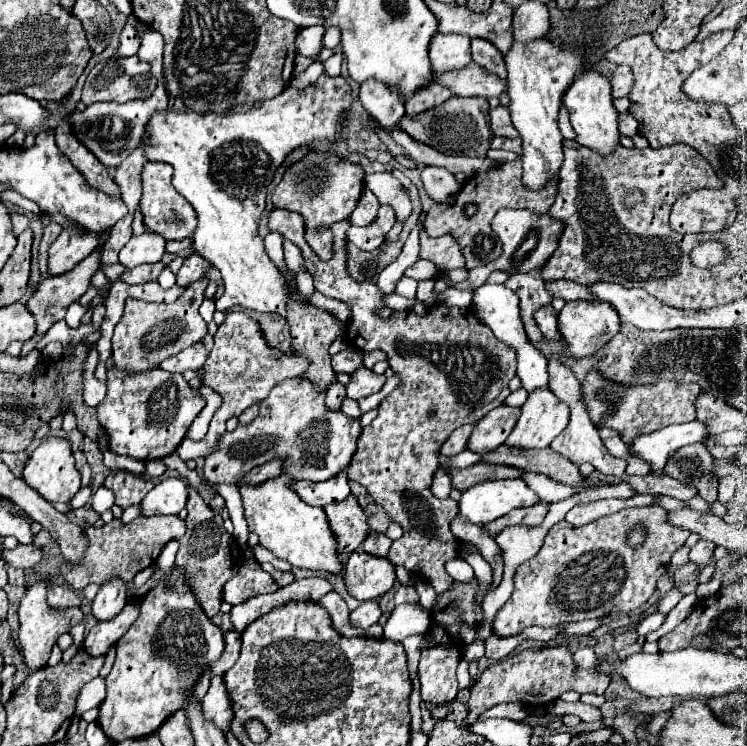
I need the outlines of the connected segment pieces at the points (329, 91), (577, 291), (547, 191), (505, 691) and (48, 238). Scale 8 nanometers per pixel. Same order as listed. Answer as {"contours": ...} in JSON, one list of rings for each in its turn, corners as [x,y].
{"contours":[[[[321,75],[319,81],[307,89],[287,87],[281,95],[273,99],[263,99],[257,103],[241,103],[229,111],[221,113],[195,113],[195,111],[175,111],[163,109],[149,117],[141,145],[145,145],[147,161],[163,161],[173,165],[173,187],[193,205],[199,217],[199,225],[193,233],[195,251],[215,265],[225,281],[225,293],[217,299],[217,309],[226,312],[233,305],[241,305],[259,313],[277,313],[287,317],[287,287],[285,279],[269,259],[263,239],[257,233],[261,213],[265,211],[267,187],[275,175],[275,169],[299,145],[311,141],[335,139],[339,133],[339,117],[351,105],[351,89],[343,77]]],[[[553,281],[553,283],[546,283],[547,290],[555,297],[561,297],[565,301],[597,301],[597,297],[593,293],[589,293],[587,287],[577,285],[573,281]]],[[[511,161],[511,163],[491,167],[489,171],[467,179],[465,187],[459,191],[457,199],[447,209],[433,205],[431,211],[427,213],[425,231],[431,237],[451,235],[457,241],[457,245],[461,247],[461,253],[467,261],[467,269],[487,265],[501,255],[501,241],[491,231],[491,219],[495,217],[497,209],[503,209],[503,207],[529,209],[535,215],[545,215],[555,201],[557,183],[559,183],[559,179],[551,181],[543,191],[527,191],[521,185],[521,163],[519,161]]],[[[565,645],[553,647],[553,649],[527,649],[499,663],[491,663],[489,669],[477,679],[475,687],[471,689],[471,697],[469,697],[471,711],[465,719],[465,727],[473,725],[483,711],[487,711],[491,705],[497,705],[497,703],[515,701],[527,707],[547,707],[565,691],[577,691],[579,695],[583,693],[603,695],[607,685],[609,685],[607,675],[577,667],[573,663],[571,651]]],[[[57,223],[43,225],[43,237],[41,237],[41,243],[39,243],[39,267],[41,267],[41,275],[47,273],[47,249],[57,239],[57,235],[61,233],[61,229],[63,227],[57,225]]]]}

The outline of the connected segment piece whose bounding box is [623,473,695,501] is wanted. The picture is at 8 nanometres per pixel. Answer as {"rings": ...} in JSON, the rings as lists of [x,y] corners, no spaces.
{"rings":[[[625,475],[623,481],[627,481],[637,493],[651,493],[651,495],[671,495],[675,499],[691,499],[695,497],[695,489],[691,485],[683,485],[679,481],[673,481],[667,475],[645,475],[645,477],[633,477],[633,475]]]}

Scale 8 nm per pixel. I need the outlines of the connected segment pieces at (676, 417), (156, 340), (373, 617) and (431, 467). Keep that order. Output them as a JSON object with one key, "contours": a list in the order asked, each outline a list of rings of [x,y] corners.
{"contours":[[[[589,371],[581,383],[583,403],[595,427],[609,427],[619,433],[623,443],[629,447],[629,439],[647,435],[673,423],[685,423],[695,419],[695,399],[701,393],[697,383],[675,383],[659,381],[641,387],[625,387],[623,383],[609,383],[599,371]]],[[[209,279],[191,283],[175,303],[145,303],[139,299],[125,299],[125,311],[113,333],[113,363],[125,371],[145,371],[157,367],[163,359],[199,343],[207,333],[207,323],[199,315],[205,287]]],[[[365,601],[349,615],[351,625],[361,627],[361,629],[369,629],[371,625],[379,621],[379,617],[381,617],[381,607],[377,601]]],[[[273,209],[267,221],[269,231],[275,231],[283,237],[287,237],[291,243],[295,243],[301,249],[301,255],[305,259],[307,271],[315,279],[315,289],[327,297],[341,299],[351,307],[351,317],[347,321],[347,339],[349,335],[353,337],[355,347],[363,347],[363,351],[383,351],[387,353],[387,361],[391,371],[399,377],[399,385],[381,401],[379,405],[379,415],[373,419],[371,425],[361,429],[361,437],[357,439],[357,451],[351,459],[351,465],[347,467],[347,477],[351,481],[361,483],[367,493],[385,509],[391,521],[399,523],[403,527],[403,537],[393,541],[389,549],[389,561],[393,565],[401,563],[405,569],[411,569],[411,573],[421,573],[437,593],[443,593],[451,587],[451,577],[445,571],[445,563],[449,559],[463,559],[463,551],[459,547],[459,541],[449,529],[451,519],[457,515],[457,503],[453,499],[441,501],[431,493],[431,481],[435,471],[439,469],[439,449],[445,443],[445,439],[455,431],[457,427],[465,423],[477,423],[483,419],[491,409],[499,407],[505,397],[511,393],[509,391],[509,381],[515,377],[517,369],[517,359],[515,353],[511,351],[509,345],[501,343],[485,323],[481,323],[471,309],[459,309],[459,307],[447,307],[443,303],[435,303],[427,309],[425,315],[415,315],[411,309],[405,311],[393,311],[387,319],[379,317],[377,311],[383,309],[381,289],[375,283],[357,283],[351,279],[347,273],[347,229],[351,223],[339,221],[333,227],[335,235],[335,253],[333,259],[323,263],[307,245],[305,241],[305,223],[301,215],[289,213],[283,209]]]]}

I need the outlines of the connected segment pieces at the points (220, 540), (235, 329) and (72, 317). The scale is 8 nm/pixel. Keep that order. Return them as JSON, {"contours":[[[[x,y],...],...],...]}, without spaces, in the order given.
{"contours":[[[[189,487],[187,509],[189,509],[189,515],[185,519],[187,533],[179,539],[179,551],[177,551],[175,565],[179,569],[185,569],[199,605],[203,607],[205,615],[213,617],[219,613],[221,589],[223,589],[225,581],[231,579],[239,571],[237,561],[239,561],[241,549],[235,545],[235,539],[231,535],[227,535],[227,531],[223,527],[223,517],[217,511],[207,507],[207,503],[201,499],[201,495],[195,487]]],[[[227,313],[225,321],[221,323],[221,327],[215,333],[215,345],[205,361],[205,385],[211,387],[215,393],[221,395],[223,403],[221,407],[215,411],[211,423],[209,423],[209,431],[207,435],[197,443],[191,439],[185,439],[177,453],[183,459],[203,459],[205,455],[209,455],[209,451],[213,451],[221,439],[221,435],[225,433],[225,423],[229,417],[239,417],[245,409],[253,407],[255,403],[261,403],[269,391],[281,383],[283,379],[289,377],[297,377],[301,375],[301,371],[305,371],[309,365],[309,361],[297,357],[297,355],[283,355],[277,349],[267,347],[259,325],[249,319],[249,315],[245,313]]],[[[75,301],[75,303],[71,303],[69,305],[69,309],[67,309],[67,315],[65,315],[65,321],[67,321],[67,325],[69,327],[79,327],[81,325],[81,317],[87,313],[87,307],[85,305],[81,305],[79,301]]]]}

